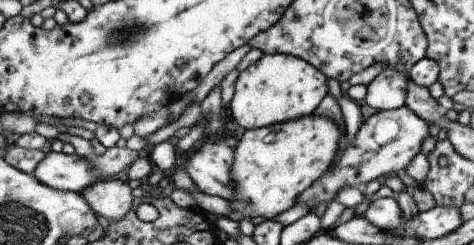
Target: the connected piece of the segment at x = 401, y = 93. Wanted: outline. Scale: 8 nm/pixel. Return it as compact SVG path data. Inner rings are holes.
M386 68L367 85L366 112L396 110L406 106L409 81L406 73Z

